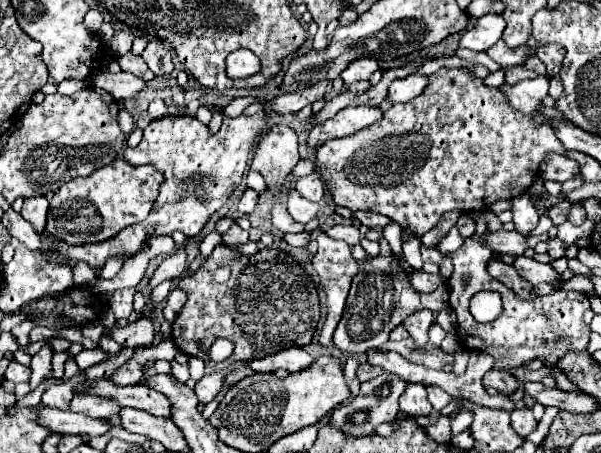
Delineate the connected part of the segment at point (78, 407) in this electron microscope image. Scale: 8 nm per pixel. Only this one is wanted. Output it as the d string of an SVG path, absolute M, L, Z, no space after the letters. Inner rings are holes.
M76 395L70 403L70 411L90 417L112 417L118 415L122 407L120 403L114 403L114 399L102 399L102 395Z

